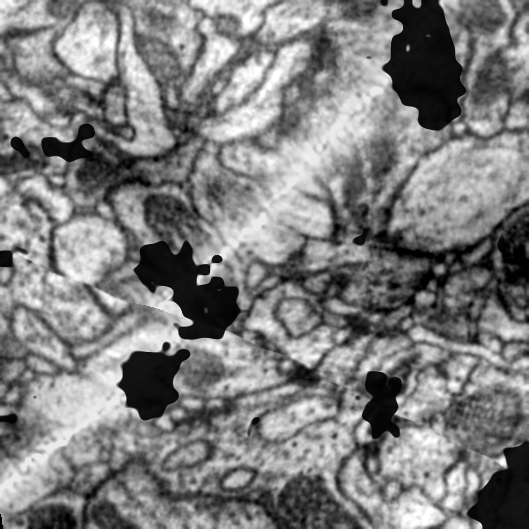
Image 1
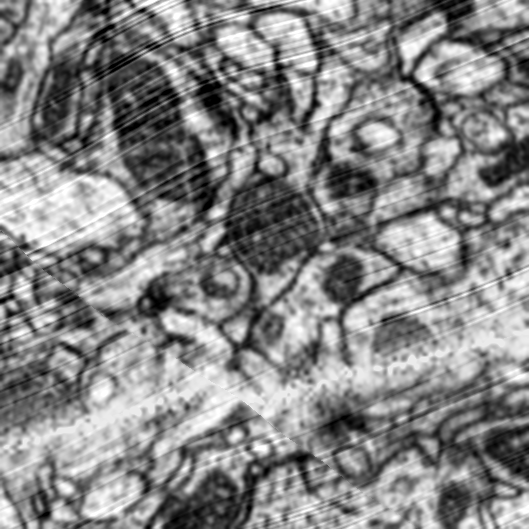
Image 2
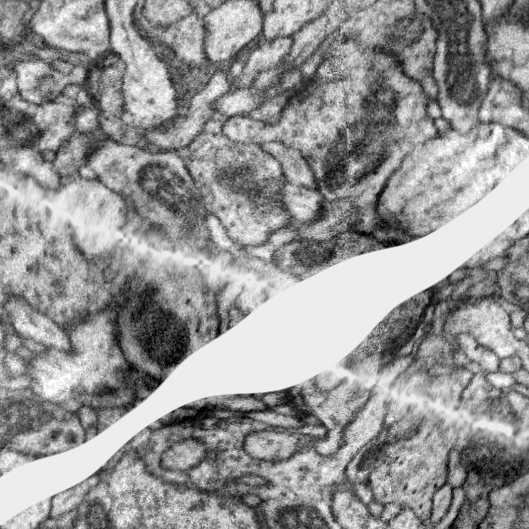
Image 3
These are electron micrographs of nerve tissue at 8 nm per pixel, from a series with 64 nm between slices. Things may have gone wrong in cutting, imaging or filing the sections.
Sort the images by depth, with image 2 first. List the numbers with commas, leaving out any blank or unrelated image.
2, 3, 1

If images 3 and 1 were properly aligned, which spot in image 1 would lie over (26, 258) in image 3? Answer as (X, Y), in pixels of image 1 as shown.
(46, 289)

